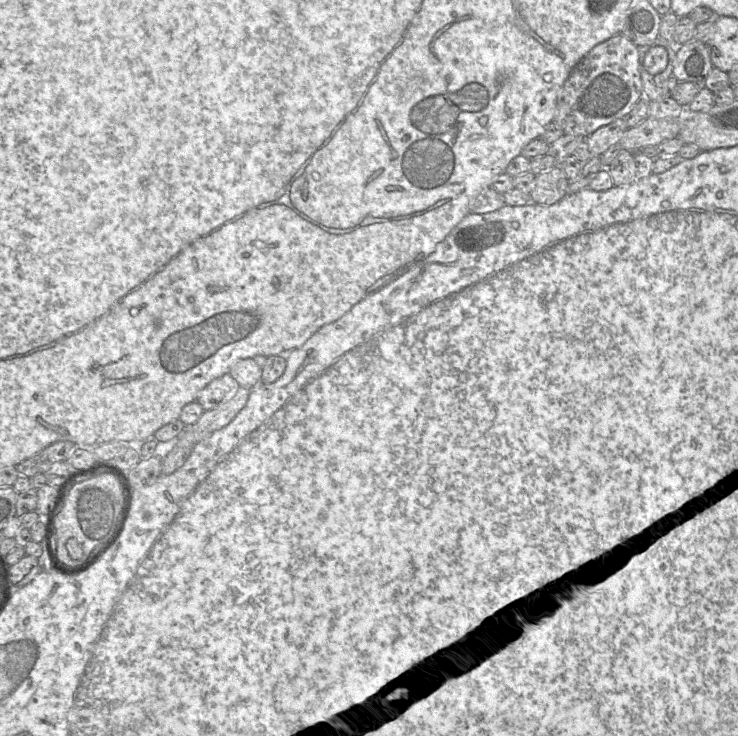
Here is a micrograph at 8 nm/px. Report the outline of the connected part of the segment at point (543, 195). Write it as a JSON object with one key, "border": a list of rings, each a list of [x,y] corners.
{"border":[[[554,167],[536,176],[530,202],[537,205],[552,205],[568,194],[568,180],[559,167]]]}

